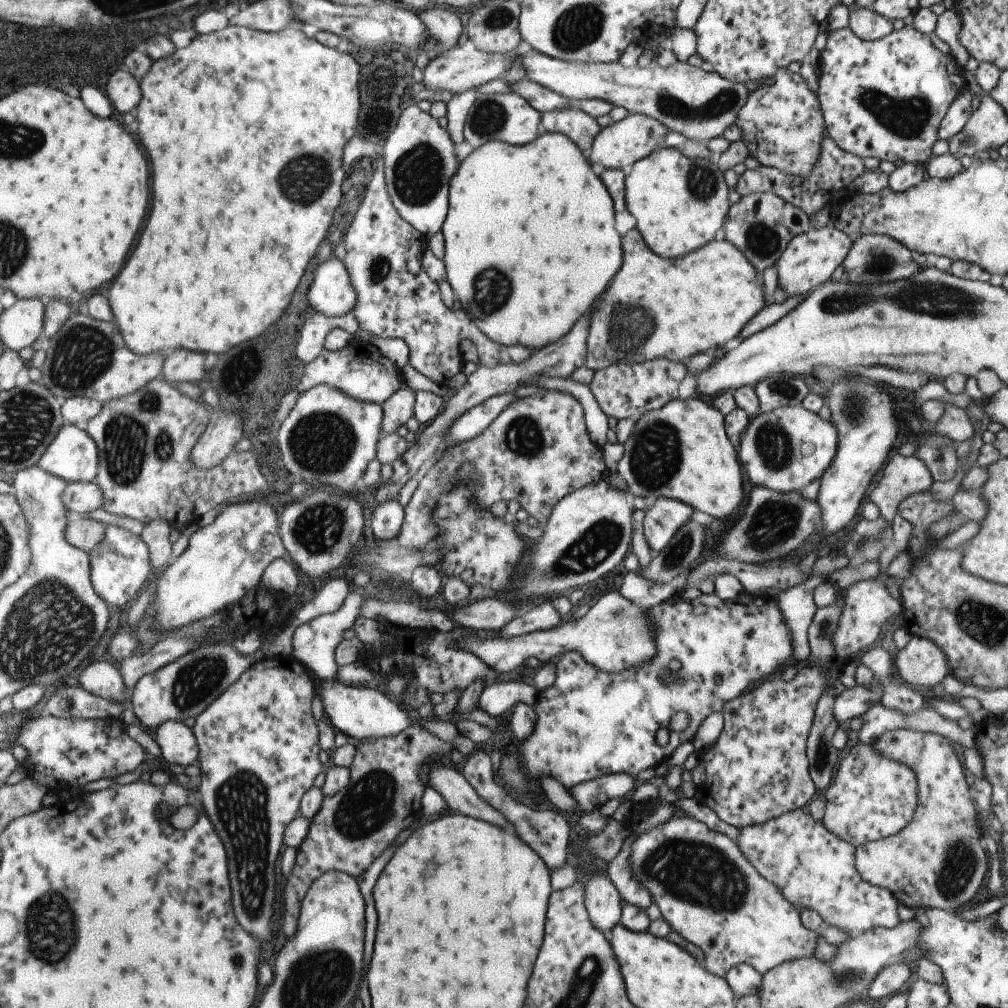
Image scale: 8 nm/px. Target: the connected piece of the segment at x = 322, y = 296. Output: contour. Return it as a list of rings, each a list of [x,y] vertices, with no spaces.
[[[337,257],[319,264],[306,290],[306,300],[314,312],[326,317],[341,318],[350,312],[356,294],[343,263]]]

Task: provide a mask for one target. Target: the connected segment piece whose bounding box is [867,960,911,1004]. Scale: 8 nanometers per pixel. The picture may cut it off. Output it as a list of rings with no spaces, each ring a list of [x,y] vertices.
[[[900,960],[881,969],[867,989],[869,1000],[877,1004],[879,1001],[899,993],[909,978],[910,969],[909,963],[901,963]]]

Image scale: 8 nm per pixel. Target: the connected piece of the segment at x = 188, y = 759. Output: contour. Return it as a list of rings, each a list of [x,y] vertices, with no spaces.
[[[182,721],[162,722],[156,728],[154,737],[160,750],[160,758],[165,763],[181,764],[186,767],[197,762],[196,738]]]

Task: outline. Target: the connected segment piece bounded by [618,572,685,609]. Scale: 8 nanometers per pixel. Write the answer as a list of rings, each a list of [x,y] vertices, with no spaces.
[[[628,572],[622,578],[624,584],[618,593],[636,607],[653,607],[661,601],[670,599],[673,590],[680,589],[685,582],[684,576],[677,575],[667,584],[648,583],[639,573]]]

